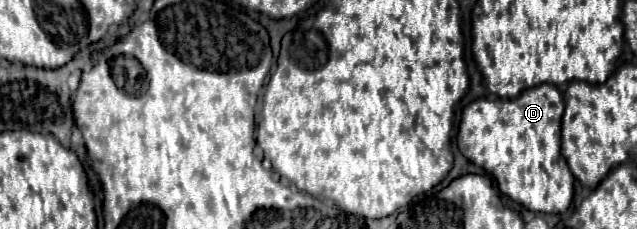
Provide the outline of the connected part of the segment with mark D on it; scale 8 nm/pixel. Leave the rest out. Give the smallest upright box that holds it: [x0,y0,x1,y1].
[458,85,574,213]

